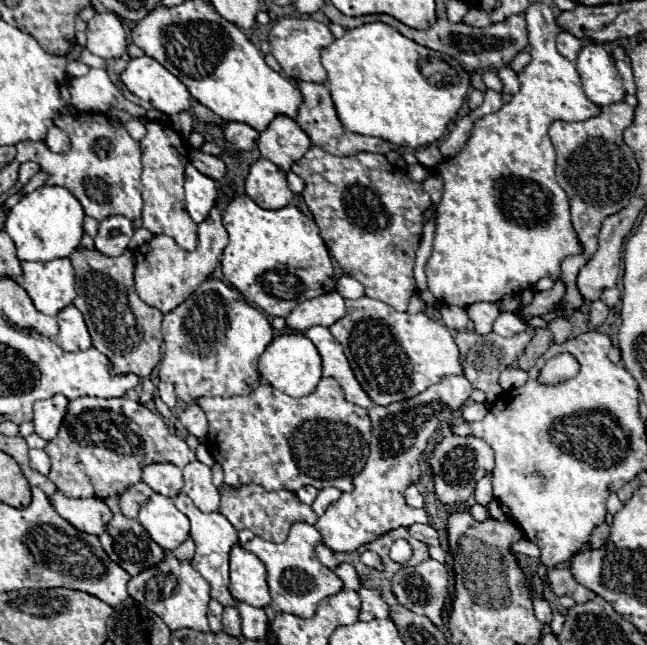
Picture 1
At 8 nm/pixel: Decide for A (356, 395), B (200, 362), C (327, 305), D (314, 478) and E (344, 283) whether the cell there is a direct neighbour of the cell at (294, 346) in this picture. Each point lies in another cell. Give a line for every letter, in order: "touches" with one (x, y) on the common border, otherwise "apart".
A: touches (317, 350)
B: touches (260, 356)
C: touches (296, 332)
D: touches (291, 395)
E: apart

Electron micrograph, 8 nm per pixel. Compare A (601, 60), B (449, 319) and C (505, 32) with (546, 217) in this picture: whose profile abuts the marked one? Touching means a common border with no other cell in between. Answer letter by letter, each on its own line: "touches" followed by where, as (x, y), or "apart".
A: touches (582, 88)
B: touches (454, 305)
C: touches (527, 31)

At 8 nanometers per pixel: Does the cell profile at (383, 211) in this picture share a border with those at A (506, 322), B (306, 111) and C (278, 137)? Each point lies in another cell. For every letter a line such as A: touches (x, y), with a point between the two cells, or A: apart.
A: apart
B: touches (346, 155)
C: touches (301, 157)

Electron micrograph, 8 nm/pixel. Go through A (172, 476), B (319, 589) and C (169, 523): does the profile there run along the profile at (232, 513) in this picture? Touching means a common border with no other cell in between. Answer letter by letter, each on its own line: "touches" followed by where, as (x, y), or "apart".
A: apart
B: touches (288, 532)
C: apart

